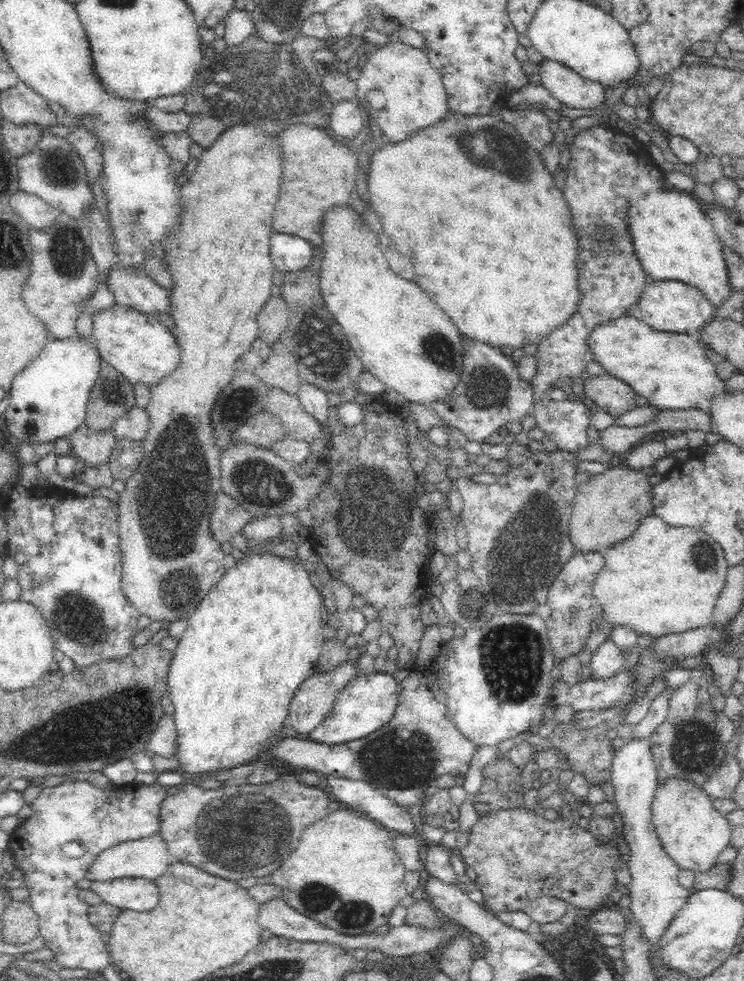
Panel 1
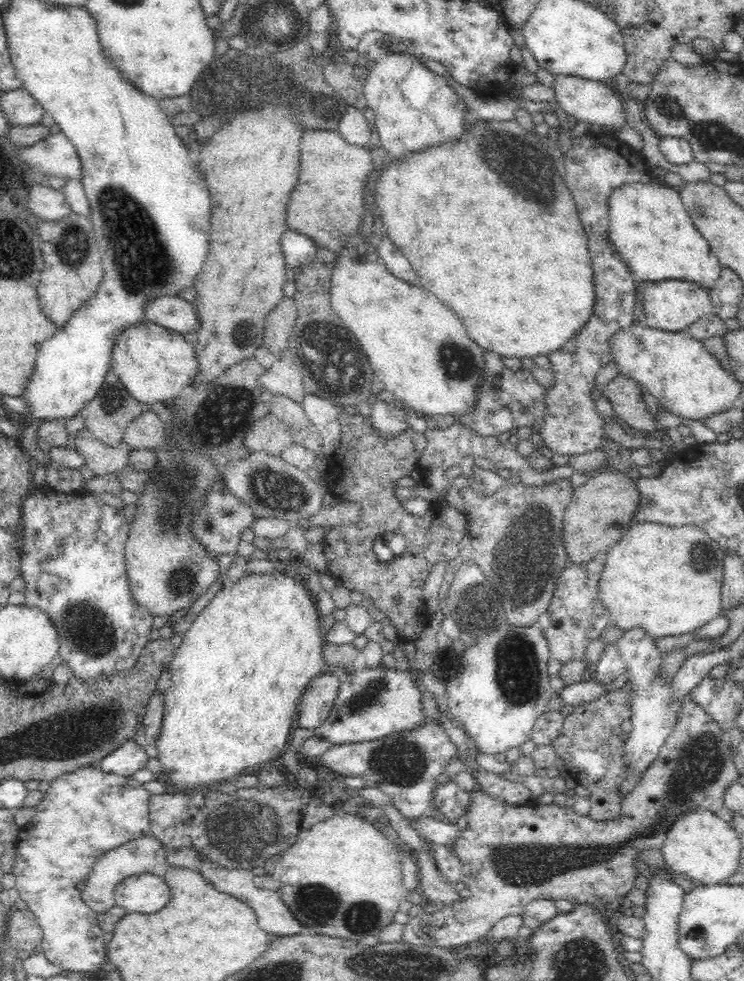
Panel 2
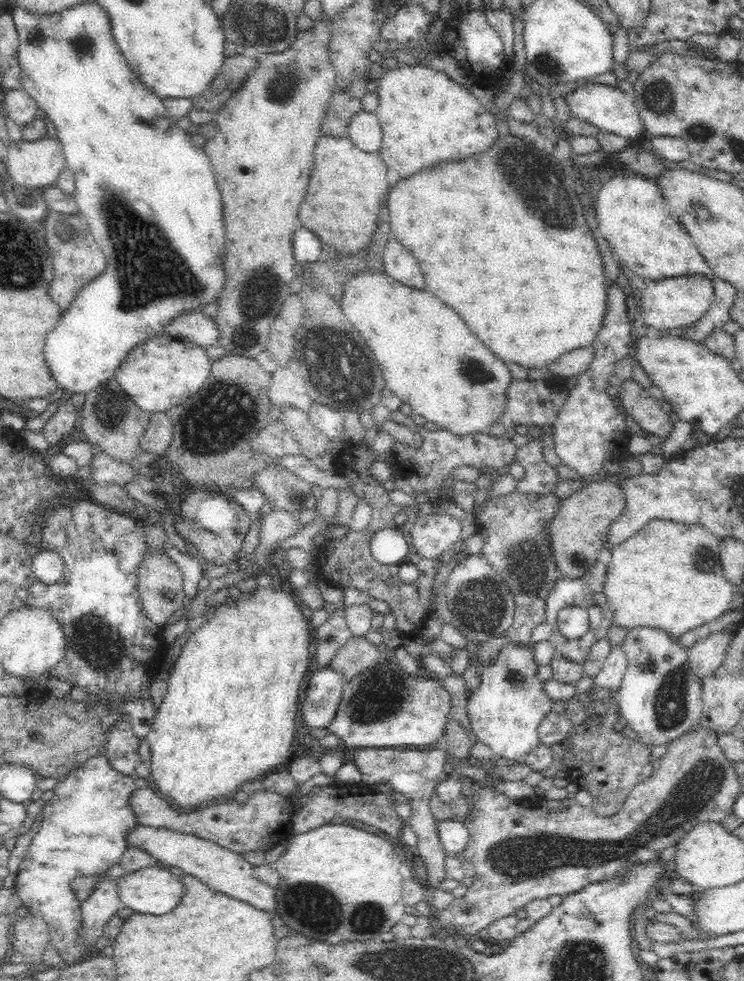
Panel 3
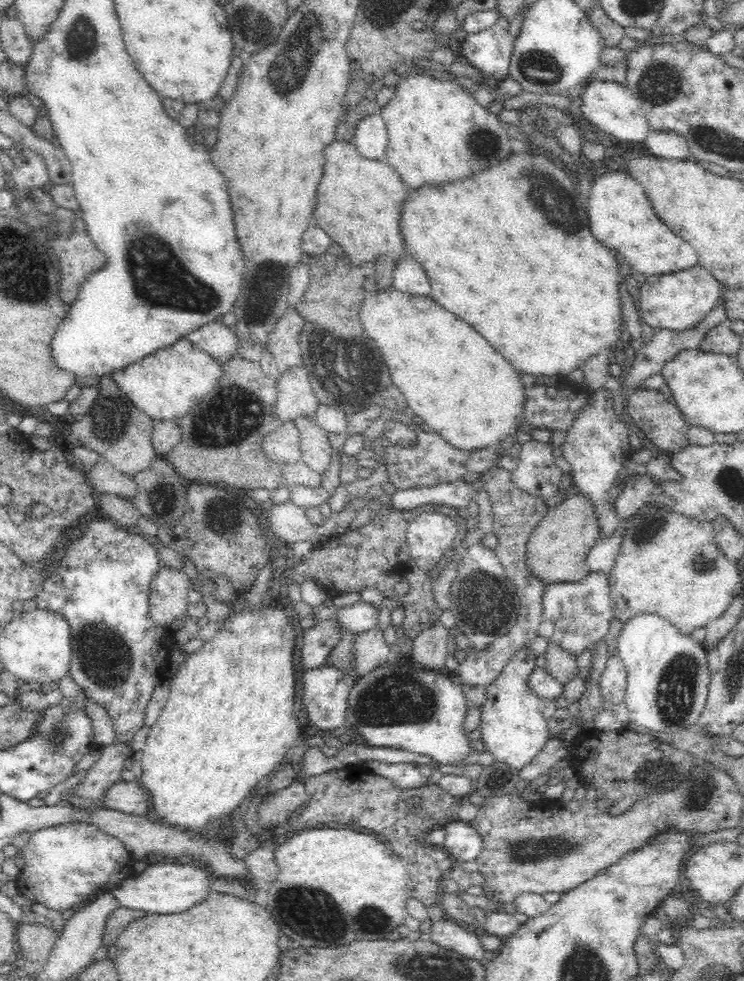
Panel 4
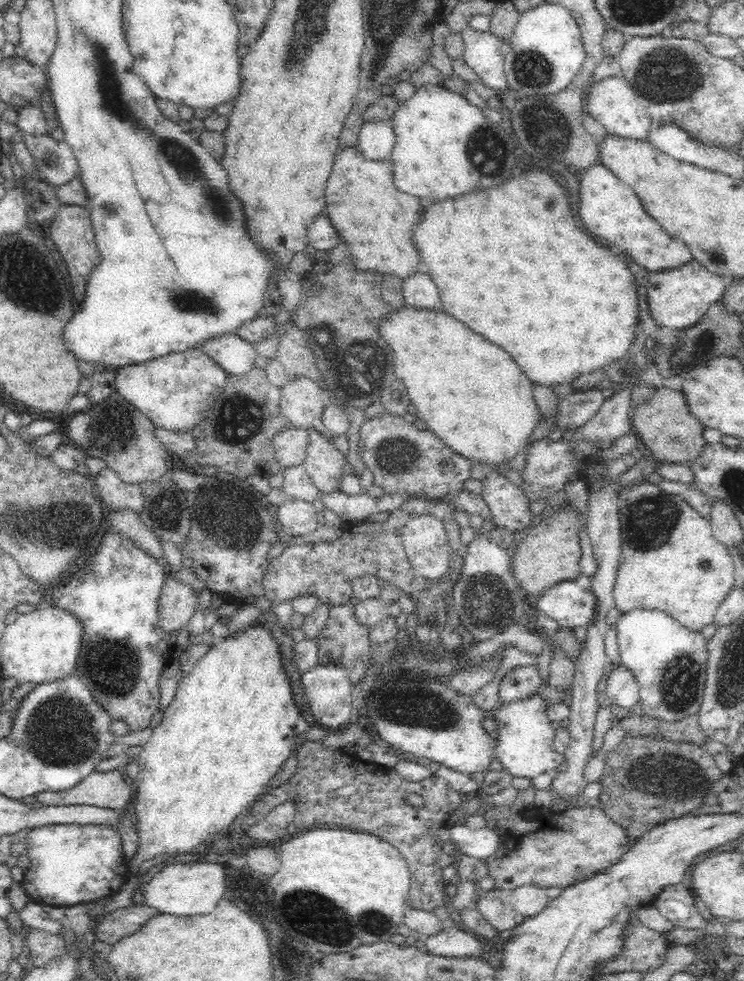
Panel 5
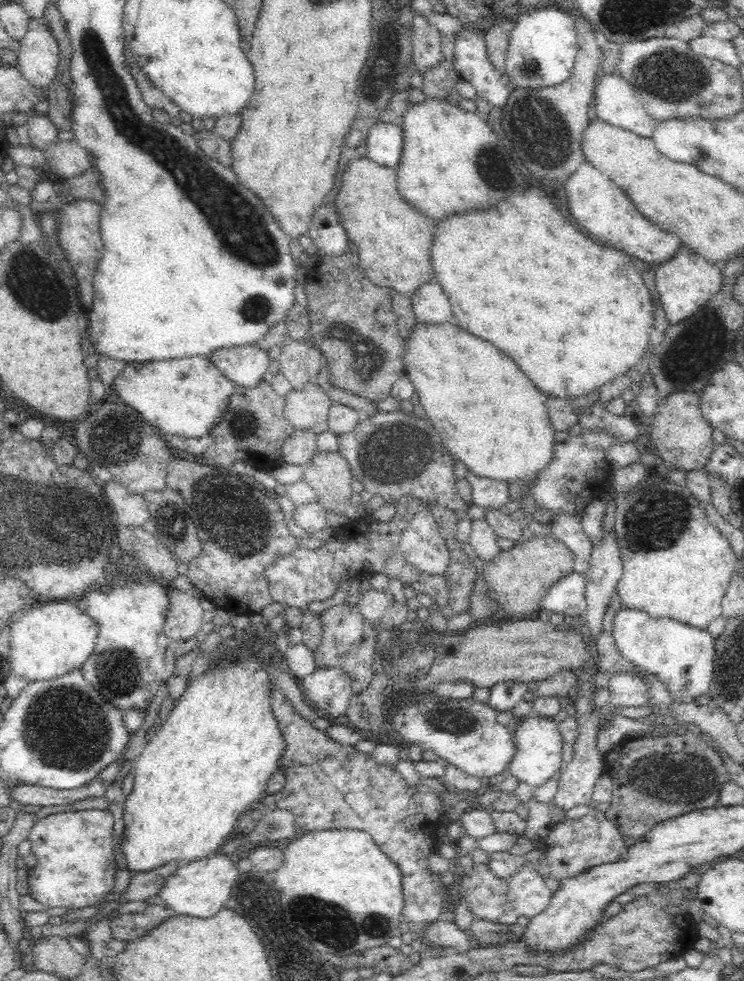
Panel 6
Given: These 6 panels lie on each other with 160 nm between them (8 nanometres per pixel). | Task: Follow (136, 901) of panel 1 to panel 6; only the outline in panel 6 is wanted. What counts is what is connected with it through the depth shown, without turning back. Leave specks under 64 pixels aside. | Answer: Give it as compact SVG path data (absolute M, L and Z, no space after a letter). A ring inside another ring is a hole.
M211 854L207 858L182 862L174 874L168 876L164 886L157 894L166 908L175 915L187 915L195 918L212 918L226 906L231 890L240 873L236 864L226 856Z

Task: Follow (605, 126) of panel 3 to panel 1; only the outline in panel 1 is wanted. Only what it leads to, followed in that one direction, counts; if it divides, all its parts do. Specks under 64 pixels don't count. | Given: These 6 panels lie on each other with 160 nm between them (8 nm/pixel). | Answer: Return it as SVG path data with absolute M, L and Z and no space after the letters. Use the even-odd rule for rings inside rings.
M543 57L537 70L541 85L560 103L585 110L605 106L604 87L580 76L564 63Z

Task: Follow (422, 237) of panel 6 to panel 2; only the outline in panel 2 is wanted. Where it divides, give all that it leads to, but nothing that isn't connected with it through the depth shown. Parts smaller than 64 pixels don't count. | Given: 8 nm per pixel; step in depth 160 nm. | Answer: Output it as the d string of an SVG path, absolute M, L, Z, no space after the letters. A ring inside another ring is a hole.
M304 129L300 135L300 158L298 158L298 182L290 194L286 206L285 223L287 228L312 239L318 247L336 253L348 235L358 233L359 222L364 215L364 189L368 172L374 170L369 148L351 145L338 134L338 131Z

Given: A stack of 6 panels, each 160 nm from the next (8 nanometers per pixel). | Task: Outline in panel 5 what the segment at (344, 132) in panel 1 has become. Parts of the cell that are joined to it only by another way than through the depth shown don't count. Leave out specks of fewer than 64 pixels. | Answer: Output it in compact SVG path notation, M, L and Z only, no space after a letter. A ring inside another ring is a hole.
M366 121L358 133L355 147L367 160L390 160L395 145L395 134L390 121Z

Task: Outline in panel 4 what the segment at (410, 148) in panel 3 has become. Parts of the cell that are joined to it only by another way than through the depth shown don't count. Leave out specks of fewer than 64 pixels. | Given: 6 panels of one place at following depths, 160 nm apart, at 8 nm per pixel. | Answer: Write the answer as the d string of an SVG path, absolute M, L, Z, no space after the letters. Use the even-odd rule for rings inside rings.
M421 72L394 84L392 98L380 108L389 136L385 161L410 189L422 184L464 178L506 158L510 137L498 115L488 111L454 81L438 80Z

